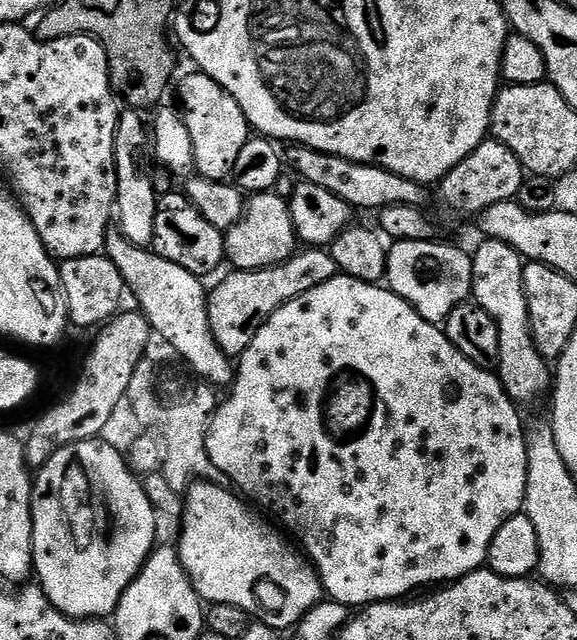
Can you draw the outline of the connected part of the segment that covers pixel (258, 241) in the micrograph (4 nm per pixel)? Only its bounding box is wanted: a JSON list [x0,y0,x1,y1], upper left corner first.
[224,192,299,270]

